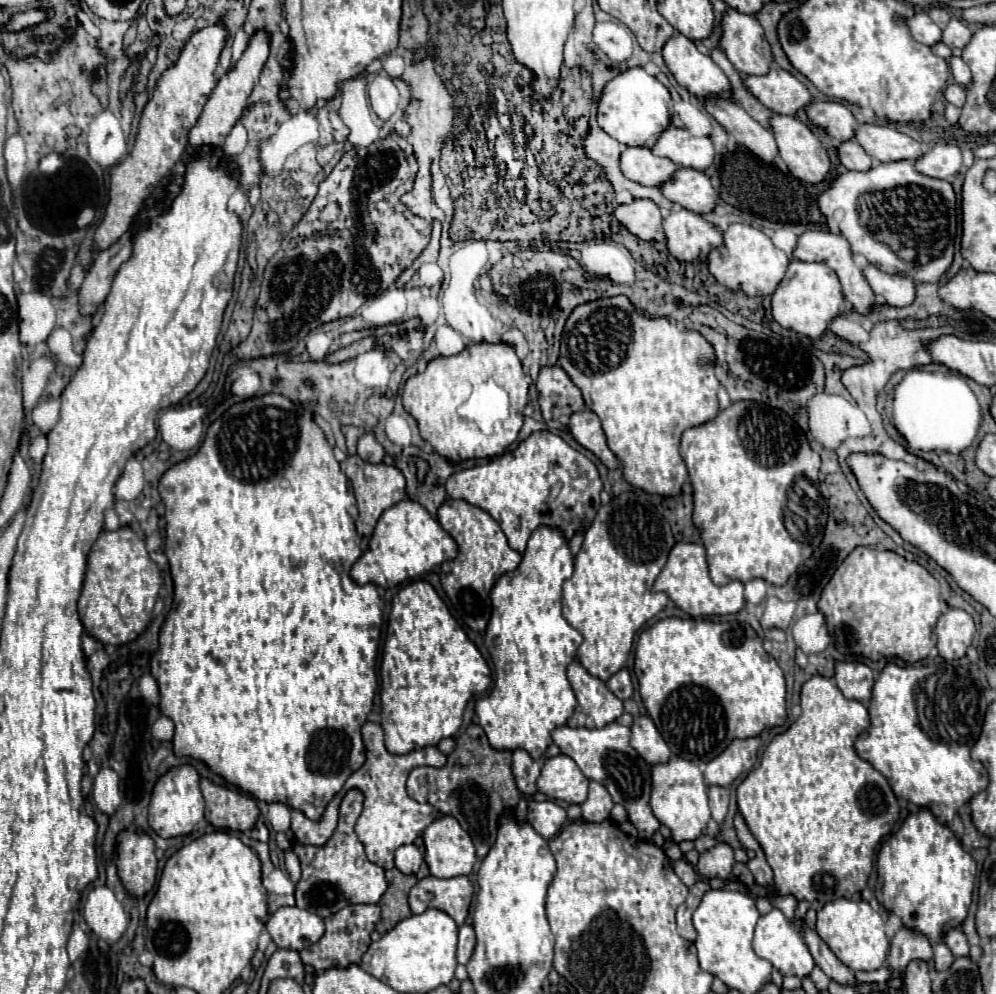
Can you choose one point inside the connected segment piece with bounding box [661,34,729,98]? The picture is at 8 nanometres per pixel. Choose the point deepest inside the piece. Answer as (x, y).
(695, 71)

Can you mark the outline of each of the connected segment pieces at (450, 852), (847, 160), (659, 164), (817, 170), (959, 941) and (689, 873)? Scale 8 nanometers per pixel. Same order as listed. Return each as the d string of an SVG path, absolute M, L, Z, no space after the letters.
M453 816L437 818L423 832L423 860L435 878L465 876L473 870L475 846Z
M855 140L841 142L837 146L837 154L839 154L841 164L847 170L869 170L873 166L873 160L865 154L865 150Z
M627 148L619 164L625 178L643 186L661 186L677 170L669 158L659 158L649 148Z
M773 114L771 132L775 136L779 156L795 178L817 184L827 176L831 168L829 156L817 136L799 118Z
M961 928L949 930L949 932L943 936L943 942L949 946L949 950L953 952L955 958L959 958L959 956L969 956L969 944L967 944L967 938L965 938L965 934L963 934Z
M685 859L672 861L671 865L675 873L687 887L690 888L698 881L699 877L694 866L688 863Z

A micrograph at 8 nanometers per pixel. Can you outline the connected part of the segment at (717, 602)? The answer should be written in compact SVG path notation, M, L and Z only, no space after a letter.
M685 542L675 544L669 552L669 560L667 560L665 568L661 570L659 578L653 584L653 590L655 592L665 592L675 602L677 608L681 608L683 612L687 612L693 618L735 614L745 604L741 582L733 580L733 582L729 582L721 588L711 582L707 562L705 562L705 548L701 544L685 544Z

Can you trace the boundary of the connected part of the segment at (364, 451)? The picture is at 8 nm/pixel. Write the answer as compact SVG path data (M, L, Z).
M371 432L363 434L359 438L359 444L357 444L357 456L363 458L365 462L371 462L371 464L379 464L383 462L383 456L385 456L385 450L383 446L375 440L375 436Z

